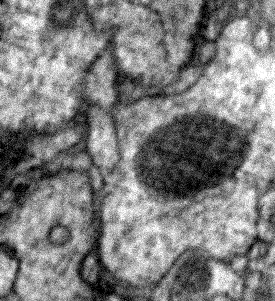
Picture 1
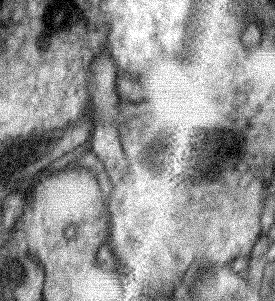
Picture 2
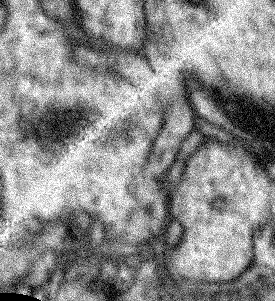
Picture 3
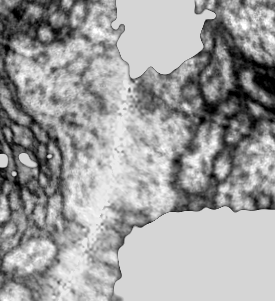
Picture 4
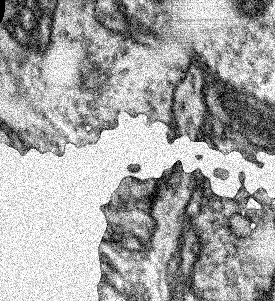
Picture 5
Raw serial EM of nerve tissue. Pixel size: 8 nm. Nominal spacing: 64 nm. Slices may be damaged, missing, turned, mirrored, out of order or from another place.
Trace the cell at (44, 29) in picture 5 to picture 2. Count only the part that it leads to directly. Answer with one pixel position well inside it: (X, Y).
(250, 38)

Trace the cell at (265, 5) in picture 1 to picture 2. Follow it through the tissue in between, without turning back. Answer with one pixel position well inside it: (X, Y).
(267, 14)

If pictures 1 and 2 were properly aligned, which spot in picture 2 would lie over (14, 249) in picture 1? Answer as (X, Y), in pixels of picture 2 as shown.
(38, 255)

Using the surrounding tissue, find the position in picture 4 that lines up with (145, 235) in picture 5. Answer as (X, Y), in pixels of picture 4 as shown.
(162, 206)

